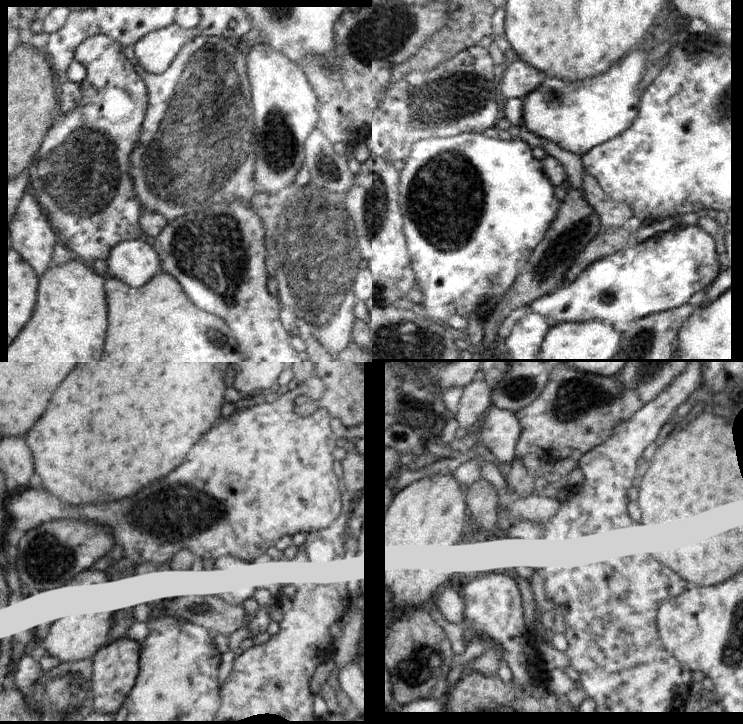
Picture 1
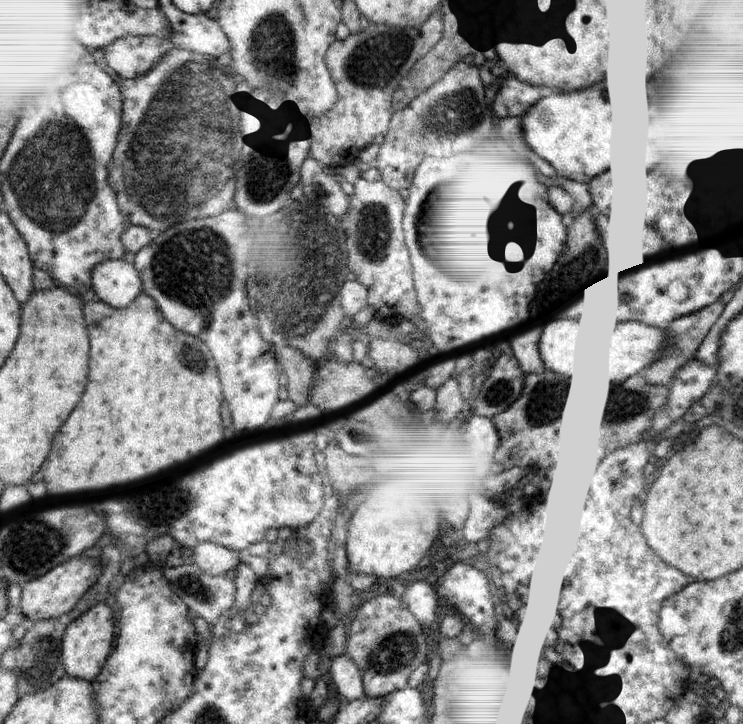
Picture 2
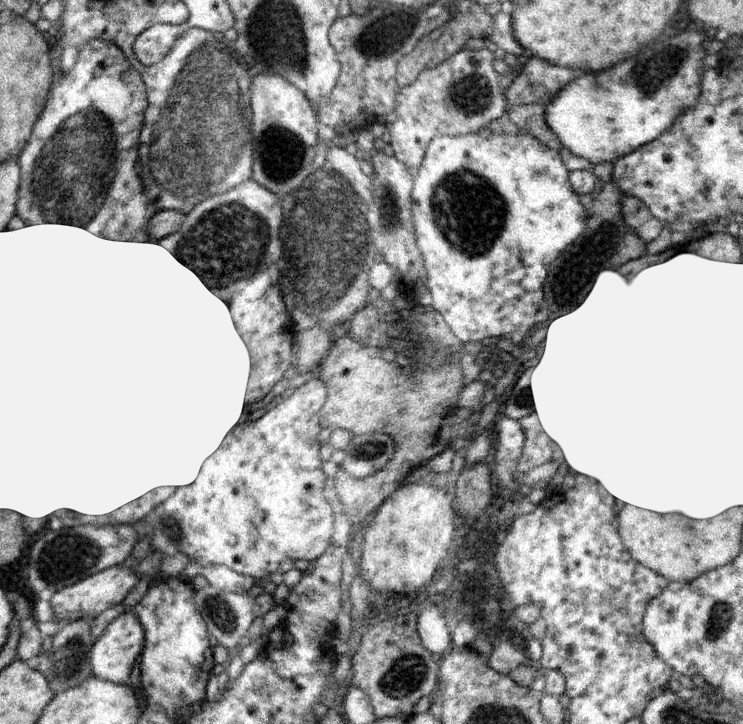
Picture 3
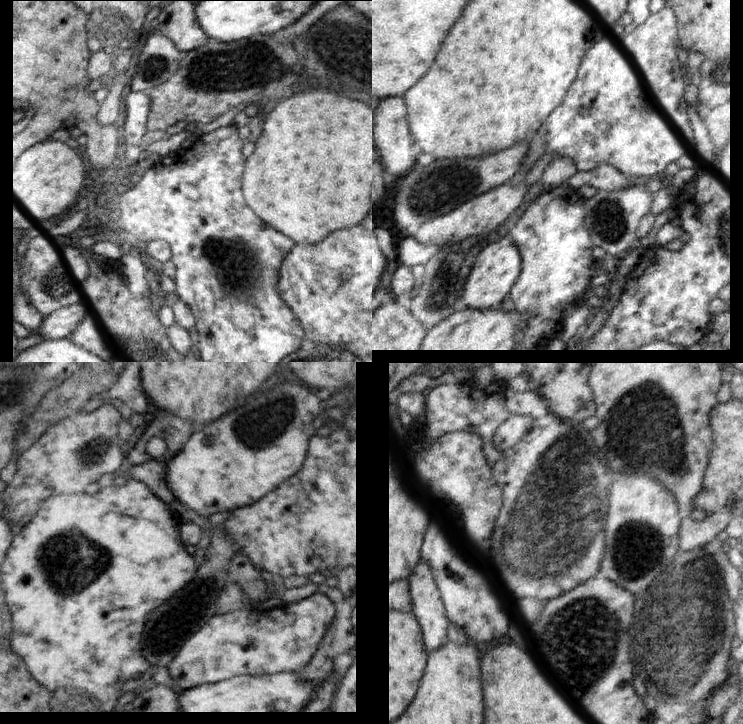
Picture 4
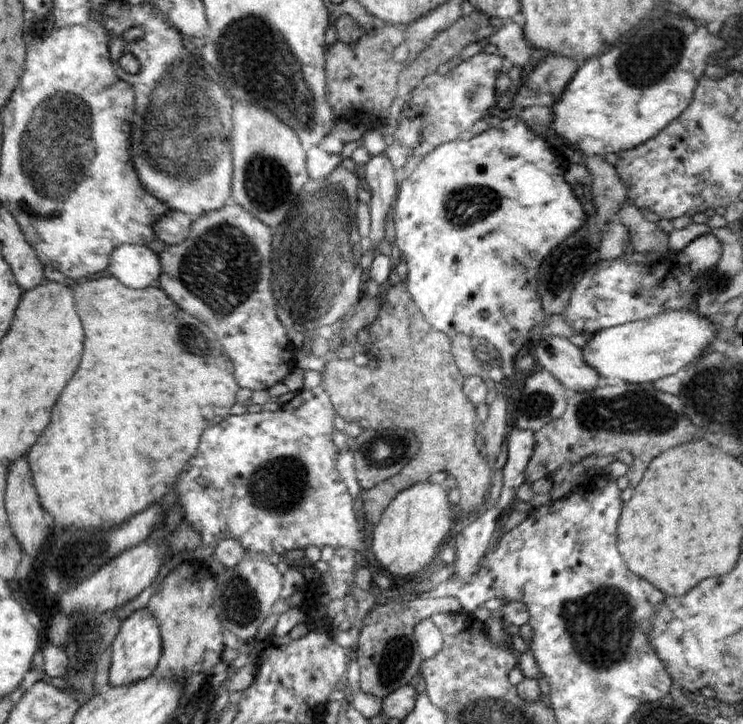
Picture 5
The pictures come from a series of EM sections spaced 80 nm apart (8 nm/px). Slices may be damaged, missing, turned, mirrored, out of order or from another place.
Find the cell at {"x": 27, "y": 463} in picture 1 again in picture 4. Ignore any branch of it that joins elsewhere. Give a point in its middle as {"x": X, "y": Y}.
{"x": 388, "y": 29}

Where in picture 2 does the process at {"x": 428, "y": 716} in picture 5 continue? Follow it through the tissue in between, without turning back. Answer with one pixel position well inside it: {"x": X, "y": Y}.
{"x": 405, "y": 710}

